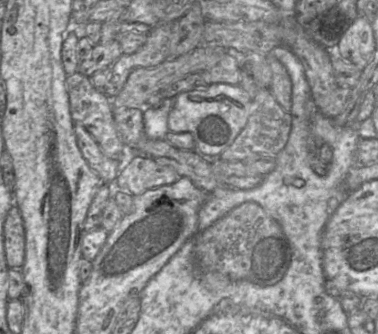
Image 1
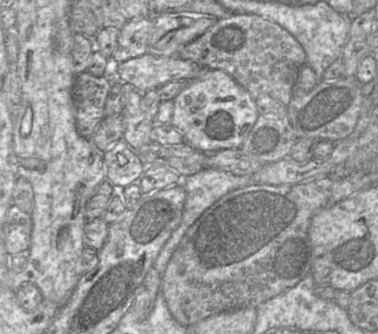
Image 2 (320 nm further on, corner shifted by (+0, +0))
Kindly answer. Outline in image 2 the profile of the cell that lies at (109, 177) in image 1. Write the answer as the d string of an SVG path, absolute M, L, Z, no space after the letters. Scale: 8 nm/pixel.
M122 140L103 152L103 160L106 167L106 180L116 189L123 189L138 182L147 166L135 150Z

